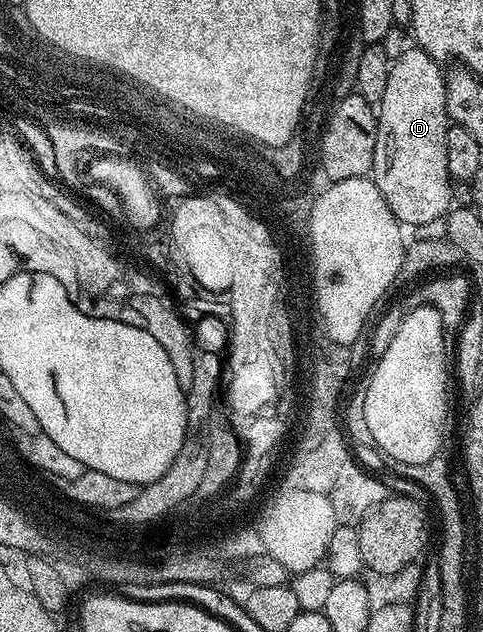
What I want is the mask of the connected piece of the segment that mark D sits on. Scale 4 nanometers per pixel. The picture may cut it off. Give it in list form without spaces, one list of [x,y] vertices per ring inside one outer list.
[[[416,45],[393,61],[387,73],[387,89],[383,89],[377,111],[379,142],[371,175],[402,225],[435,221],[451,207],[451,172],[445,152],[447,129],[451,126],[446,82],[442,64]]]

